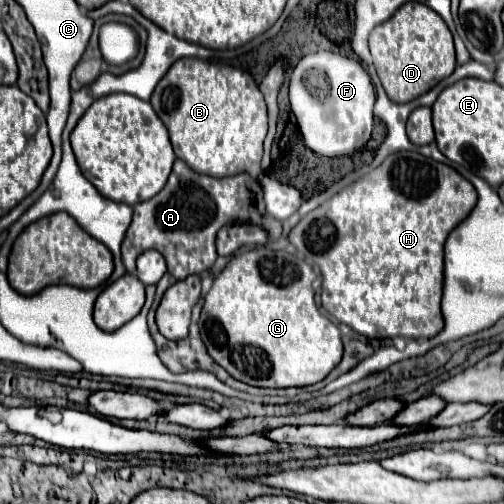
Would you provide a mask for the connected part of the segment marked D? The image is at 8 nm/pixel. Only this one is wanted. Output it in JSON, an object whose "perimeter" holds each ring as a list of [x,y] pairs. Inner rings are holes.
{"perimeter":[[[418,2],[400,6],[390,20],[372,30],[370,52],[378,78],[388,98],[396,104],[404,104],[422,96],[440,80],[448,78],[456,68],[452,32],[434,10]]]}

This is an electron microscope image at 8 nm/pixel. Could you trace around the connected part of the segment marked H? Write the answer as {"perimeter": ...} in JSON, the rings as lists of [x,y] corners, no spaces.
{"perimeter":[[[396,152],[390,154],[378,168],[374,168],[370,174],[362,176],[360,180],[356,180],[354,184],[346,186],[342,192],[338,192],[336,196],[332,196],[324,206],[320,206],[316,212],[306,214],[296,228],[290,232],[288,240],[292,242],[292,246],[302,254],[312,258],[322,272],[322,306],[328,314],[332,314],[340,324],[348,324],[352,326],[358,334],[366,336],[366,338],[396,338],[396,336],[404,336],[404,338],[430,338],[436,336],[442,328],[444,328],[444,320],[442,320],[442,310],[440,310],[440,300],[442,300],[442,284],[444,284],[444,242],[448,238],[448,234],[472,212],[472,208],[478,202],[478,194],[474,190],[474,186],[462,176],[458,174],[454,168],[440,164],[432,158],[426,158],[418,152]]]}

